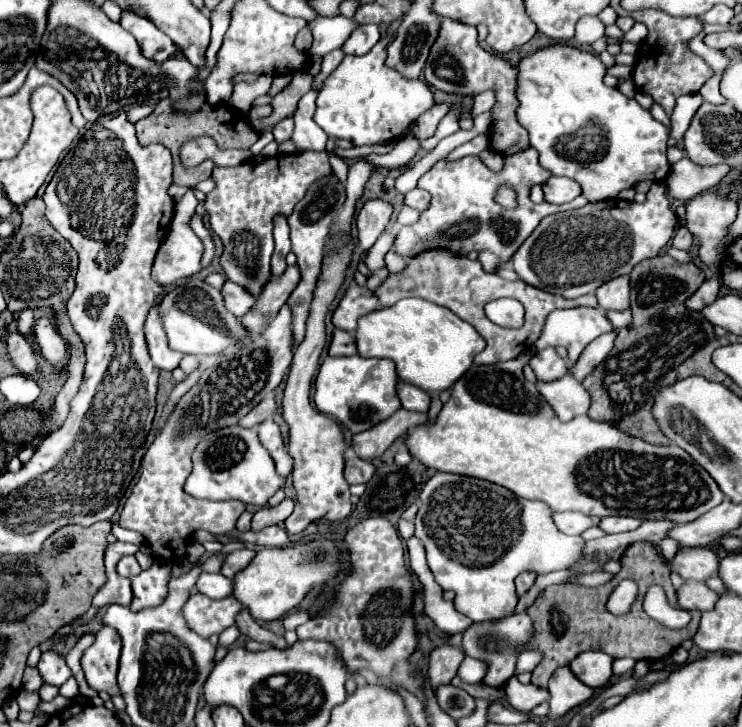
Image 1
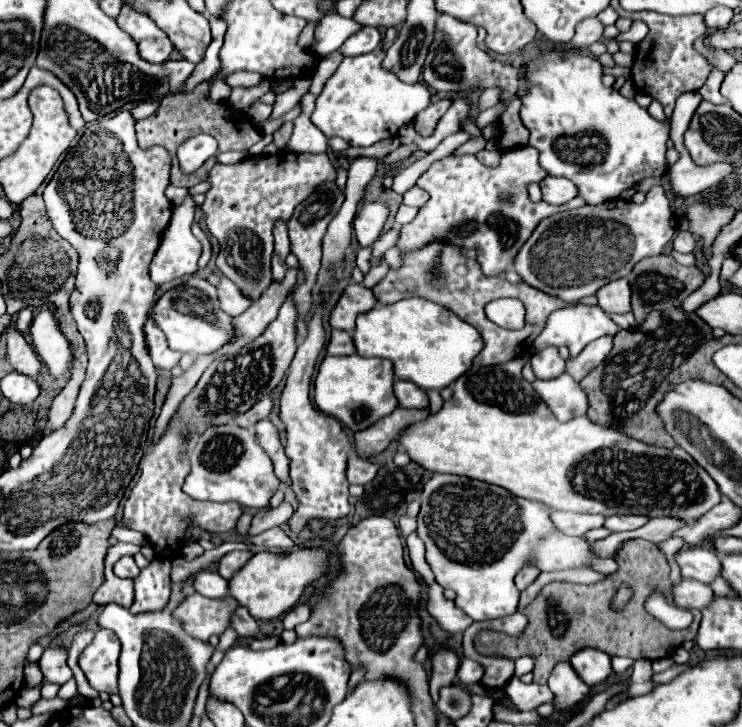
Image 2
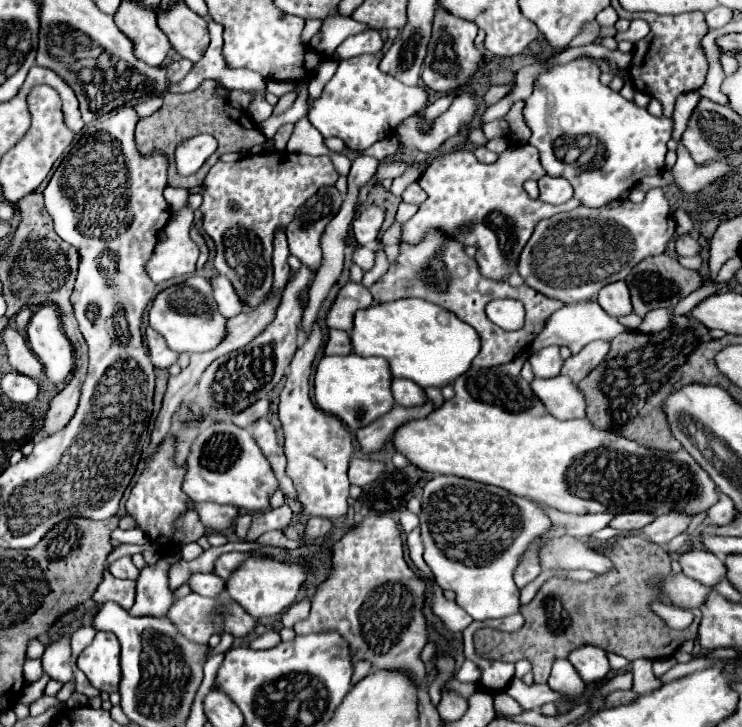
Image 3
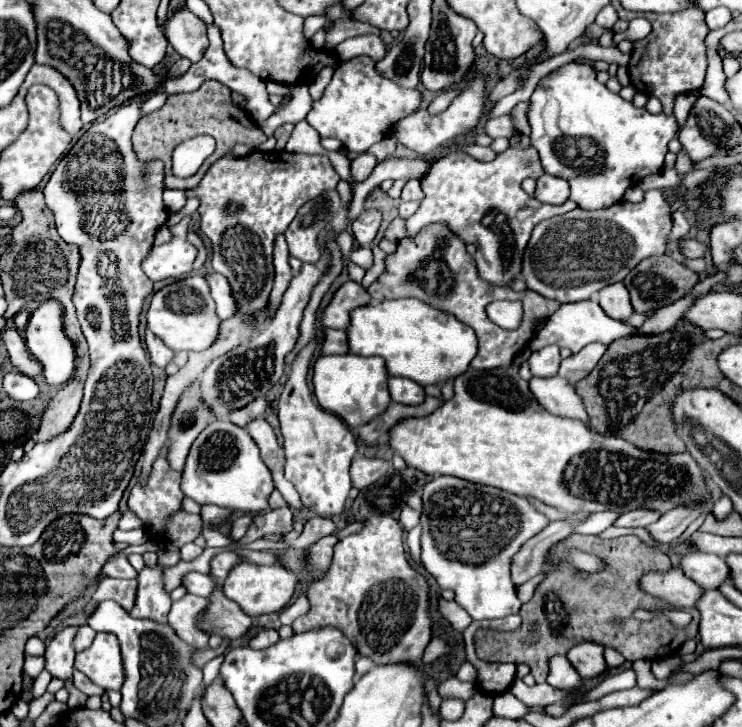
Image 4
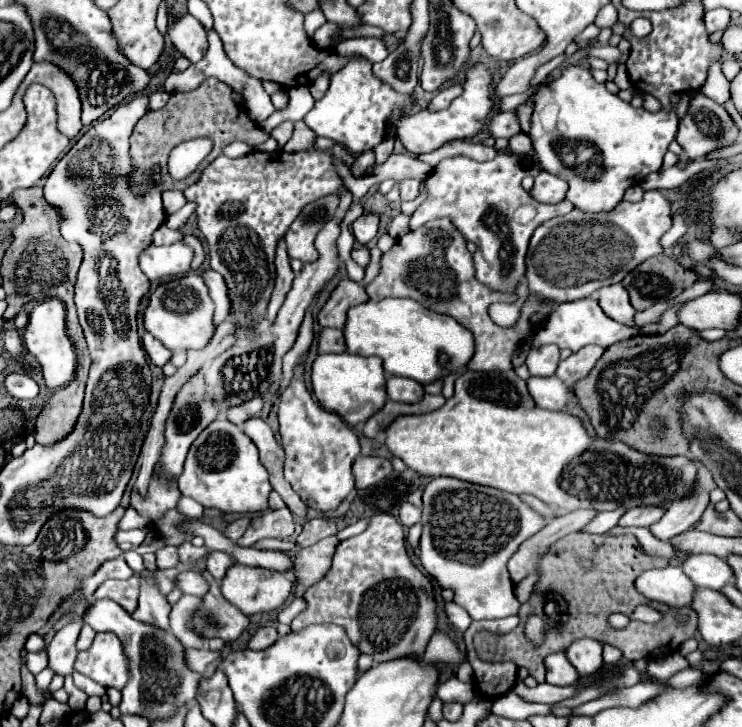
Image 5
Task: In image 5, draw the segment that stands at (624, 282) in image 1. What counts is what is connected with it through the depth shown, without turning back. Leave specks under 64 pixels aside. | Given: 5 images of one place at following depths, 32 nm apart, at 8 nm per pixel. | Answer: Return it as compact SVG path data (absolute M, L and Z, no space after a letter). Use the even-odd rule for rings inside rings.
M622 284L600 288L598 290L598 302L600 302L600 308L606 312L606 316L610 316L612 320L618 320L626 326L632 326L636 310L632 308L628 292Z

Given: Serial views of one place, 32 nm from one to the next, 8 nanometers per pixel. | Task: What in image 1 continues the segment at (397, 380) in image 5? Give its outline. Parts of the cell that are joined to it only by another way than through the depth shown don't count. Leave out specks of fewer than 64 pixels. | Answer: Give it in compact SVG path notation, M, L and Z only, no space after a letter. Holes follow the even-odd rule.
M400 382L398 384L398 396L400 396L400 402L406 410L428 412L428 408L430 408L430 394L412 386L412 384Z

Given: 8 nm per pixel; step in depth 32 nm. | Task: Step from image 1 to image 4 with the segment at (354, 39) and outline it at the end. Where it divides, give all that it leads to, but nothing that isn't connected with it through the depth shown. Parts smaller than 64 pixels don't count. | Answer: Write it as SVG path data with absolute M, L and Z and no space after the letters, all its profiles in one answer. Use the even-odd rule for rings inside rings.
M362 34L338 44L336 54L340 60L350 60L356 56L370 56L374 60L382 60L386 54L386 48L378 34Z

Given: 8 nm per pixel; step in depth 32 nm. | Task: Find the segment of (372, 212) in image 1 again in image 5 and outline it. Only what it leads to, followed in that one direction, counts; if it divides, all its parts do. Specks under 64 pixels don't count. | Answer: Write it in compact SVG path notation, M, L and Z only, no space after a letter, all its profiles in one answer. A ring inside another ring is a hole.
M362 214L352 224L352 234L360 244L368 244L378 234L378 224L380 224L380 216L378 214Z

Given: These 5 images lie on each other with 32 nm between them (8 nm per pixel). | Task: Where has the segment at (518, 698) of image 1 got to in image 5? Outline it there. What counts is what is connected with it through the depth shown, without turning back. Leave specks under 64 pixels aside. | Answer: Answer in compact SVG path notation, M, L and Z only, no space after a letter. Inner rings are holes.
M522 680L516 682L516 686L512 688L514 694L518 694L522 700L526 702L538 702L538 704L558 704L566 698L572 698L578 692L578 686L568 686L568 688L558 688L552 684L538 684L536 688L528 688Z

